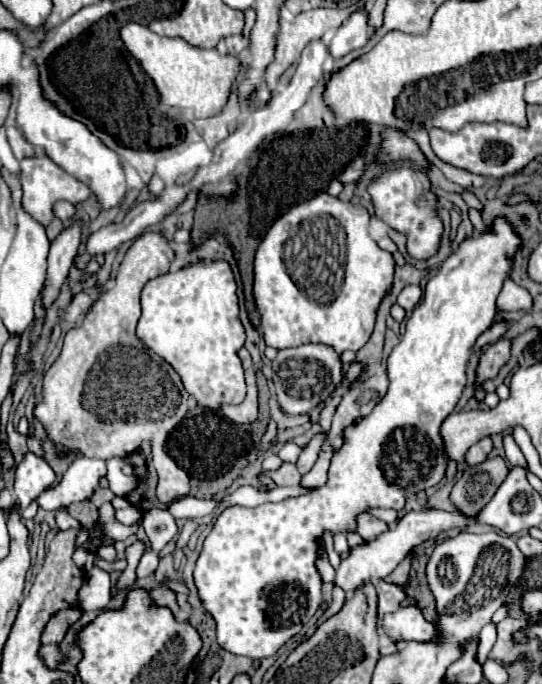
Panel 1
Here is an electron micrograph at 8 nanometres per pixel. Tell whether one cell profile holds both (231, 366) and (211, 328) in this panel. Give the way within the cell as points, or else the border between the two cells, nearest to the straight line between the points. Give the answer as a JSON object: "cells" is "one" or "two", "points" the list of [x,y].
{"cells":"one","points":[[222,358]]}

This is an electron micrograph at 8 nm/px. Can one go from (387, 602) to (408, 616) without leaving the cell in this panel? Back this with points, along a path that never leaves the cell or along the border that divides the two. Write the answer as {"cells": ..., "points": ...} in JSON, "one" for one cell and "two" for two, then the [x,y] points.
{"cells":"two","points":[[385,636],[385,631],[383,628],[384,617],[386,617],[386,615],[389,615],[390,613],[395,613],[404,604]]}

